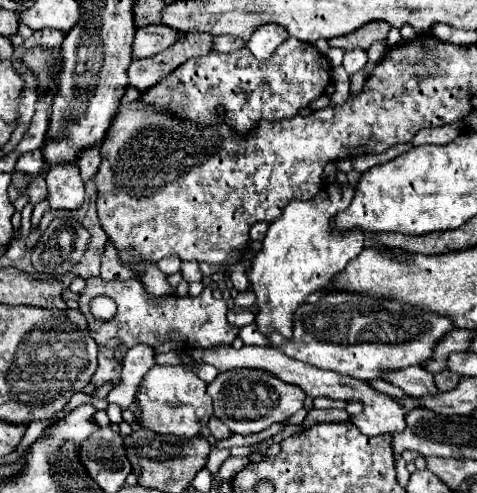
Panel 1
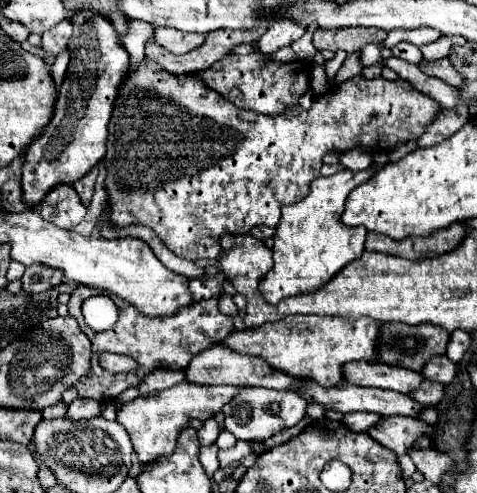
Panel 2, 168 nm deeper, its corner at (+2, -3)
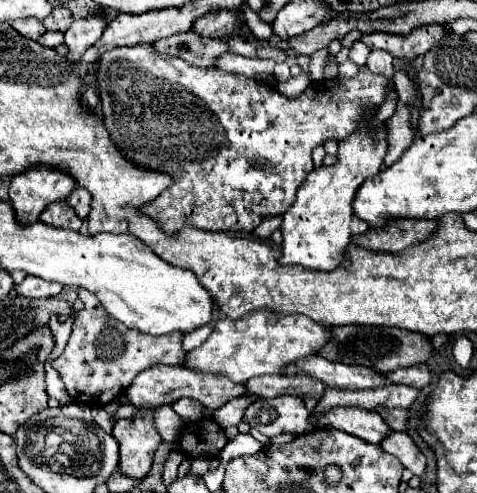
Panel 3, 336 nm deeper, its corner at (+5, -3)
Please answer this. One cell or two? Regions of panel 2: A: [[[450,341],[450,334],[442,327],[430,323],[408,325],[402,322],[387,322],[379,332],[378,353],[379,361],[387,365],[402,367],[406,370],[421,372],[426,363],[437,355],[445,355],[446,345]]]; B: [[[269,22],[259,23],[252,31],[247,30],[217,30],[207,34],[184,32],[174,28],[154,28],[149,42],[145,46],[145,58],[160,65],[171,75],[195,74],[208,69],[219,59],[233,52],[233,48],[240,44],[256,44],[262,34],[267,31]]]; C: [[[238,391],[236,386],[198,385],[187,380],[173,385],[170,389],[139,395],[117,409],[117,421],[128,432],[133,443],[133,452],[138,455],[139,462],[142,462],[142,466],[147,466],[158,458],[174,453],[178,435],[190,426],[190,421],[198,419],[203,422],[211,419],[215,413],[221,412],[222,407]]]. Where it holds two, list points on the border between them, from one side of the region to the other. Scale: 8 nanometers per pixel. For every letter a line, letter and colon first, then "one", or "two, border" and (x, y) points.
A: one
B: two, border (205, 34), (200, 45), (182, 54), (173, 54), (159, 44), (149, 42)
C: one

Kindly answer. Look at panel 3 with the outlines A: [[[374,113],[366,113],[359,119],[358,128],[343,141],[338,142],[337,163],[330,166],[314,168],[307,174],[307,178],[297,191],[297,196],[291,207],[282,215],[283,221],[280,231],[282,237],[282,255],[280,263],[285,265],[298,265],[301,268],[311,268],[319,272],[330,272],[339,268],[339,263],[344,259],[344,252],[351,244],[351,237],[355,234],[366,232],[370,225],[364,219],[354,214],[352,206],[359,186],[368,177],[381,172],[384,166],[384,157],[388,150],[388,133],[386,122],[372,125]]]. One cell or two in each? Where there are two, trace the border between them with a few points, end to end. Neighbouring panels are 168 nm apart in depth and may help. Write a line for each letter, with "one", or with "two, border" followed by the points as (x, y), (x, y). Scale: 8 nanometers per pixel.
A: one

